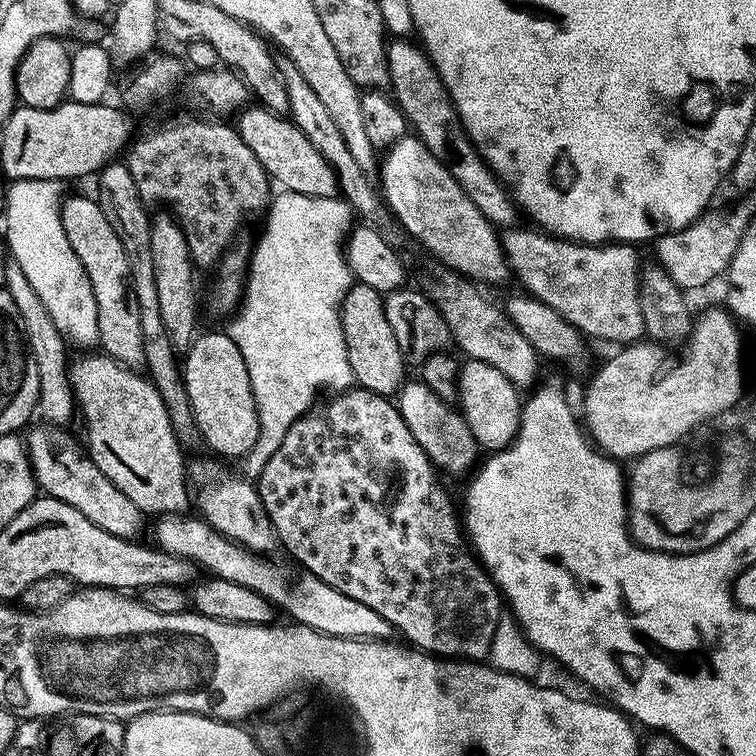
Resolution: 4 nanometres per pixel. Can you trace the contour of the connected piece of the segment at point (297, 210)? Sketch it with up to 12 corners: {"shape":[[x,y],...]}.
{"shape":[[343,198],[271,201],[226,331],[259,443],[353,387]]}

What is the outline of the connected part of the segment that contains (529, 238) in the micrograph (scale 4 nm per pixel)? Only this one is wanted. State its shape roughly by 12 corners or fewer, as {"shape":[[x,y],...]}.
{"shape":[[501,233],[509,271],[588,337],[644,335],[628,242]]}

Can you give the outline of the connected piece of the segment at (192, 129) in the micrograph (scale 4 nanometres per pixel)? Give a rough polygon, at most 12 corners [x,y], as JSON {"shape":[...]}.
{"shape":[[178,116],[137,138],[141,197],[210,263],[270,177],[228,124]]}

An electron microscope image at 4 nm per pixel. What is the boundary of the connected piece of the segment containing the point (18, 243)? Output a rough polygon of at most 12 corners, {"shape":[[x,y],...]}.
{"shape":[[13,180],[14,260],[65,341],[100,338],[61,181]]}

